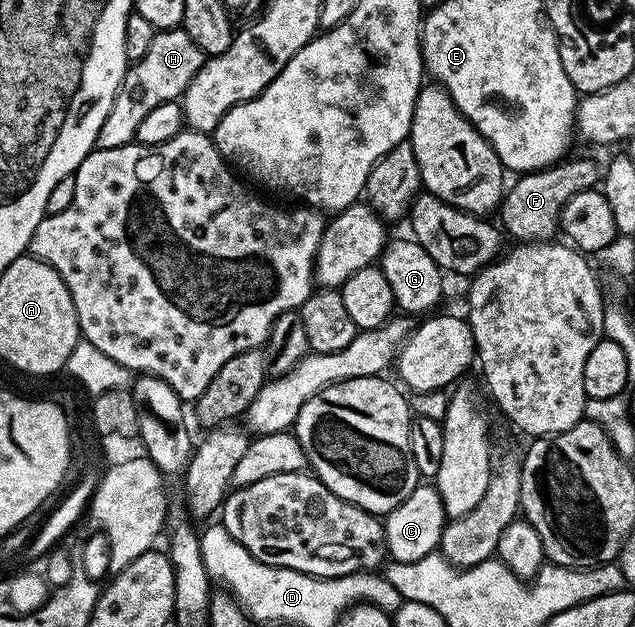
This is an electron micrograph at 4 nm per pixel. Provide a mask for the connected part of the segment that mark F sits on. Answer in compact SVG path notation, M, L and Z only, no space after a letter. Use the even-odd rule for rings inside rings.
M578 157L575 161L563 159L557 165L538 169L535 173L524 173L517 178L514 186L505 190L500 206L502 221L500 225L507 234L510 233L518 243L532 241L549 241L559 232L558 220L564 203L572 195L585 189L593 189L599 184L600 169L590 161ZM555 233L555 234L554 234Z

